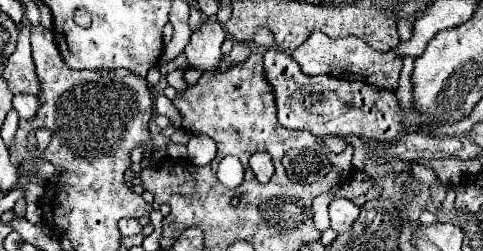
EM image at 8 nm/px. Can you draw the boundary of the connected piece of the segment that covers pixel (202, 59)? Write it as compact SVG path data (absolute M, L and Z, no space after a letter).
M217 21L203 23L193 35L189 45L185 47L187 63L191 69L197 69L201 73L213 73L219 67L219 61L223 57L221 43L225 39L225 29Z

